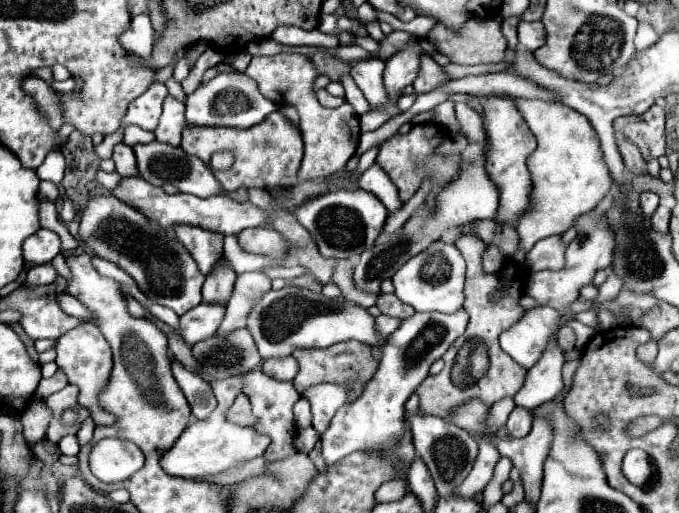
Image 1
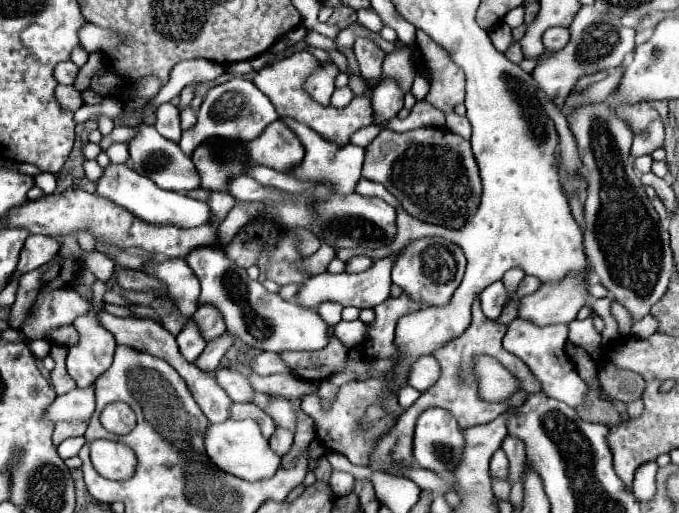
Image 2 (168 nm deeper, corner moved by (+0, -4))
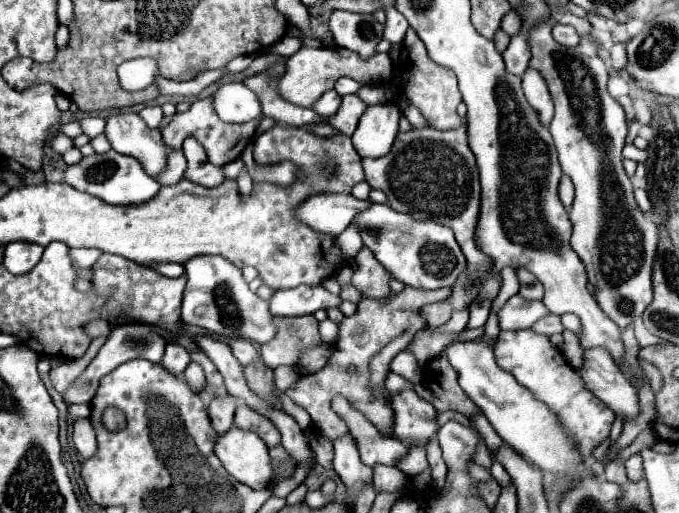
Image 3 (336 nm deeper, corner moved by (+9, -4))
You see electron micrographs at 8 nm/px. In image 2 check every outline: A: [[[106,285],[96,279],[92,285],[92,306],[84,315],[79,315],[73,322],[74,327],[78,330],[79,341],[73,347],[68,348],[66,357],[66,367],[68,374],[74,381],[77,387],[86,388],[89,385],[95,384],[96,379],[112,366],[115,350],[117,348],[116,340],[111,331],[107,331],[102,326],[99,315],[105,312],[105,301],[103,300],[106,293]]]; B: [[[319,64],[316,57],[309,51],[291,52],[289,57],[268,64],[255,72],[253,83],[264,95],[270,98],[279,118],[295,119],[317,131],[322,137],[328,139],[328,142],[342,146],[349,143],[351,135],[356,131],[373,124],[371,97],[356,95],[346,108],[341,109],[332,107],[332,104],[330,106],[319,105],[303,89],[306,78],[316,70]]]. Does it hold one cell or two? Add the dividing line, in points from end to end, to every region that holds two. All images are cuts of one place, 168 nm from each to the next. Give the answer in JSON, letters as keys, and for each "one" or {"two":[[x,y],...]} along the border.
{"A":"one","B":"one"}

